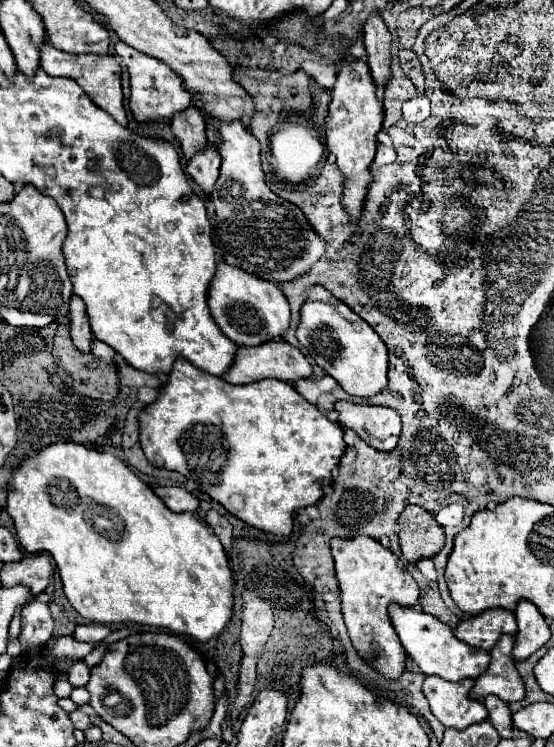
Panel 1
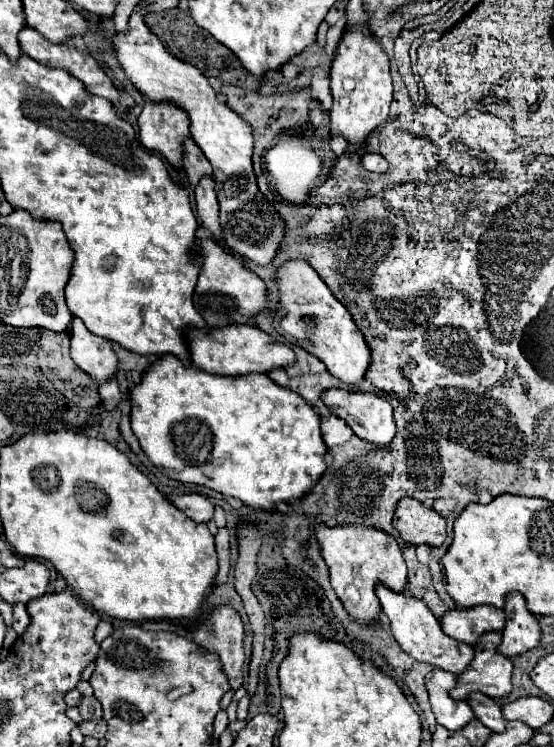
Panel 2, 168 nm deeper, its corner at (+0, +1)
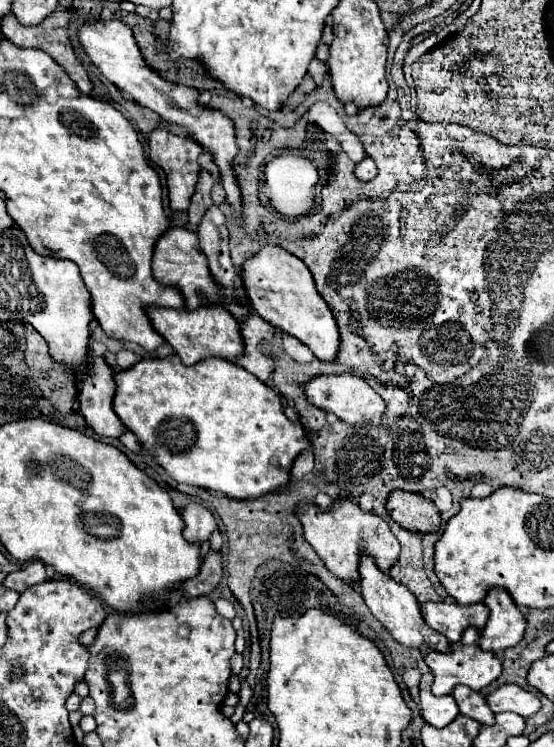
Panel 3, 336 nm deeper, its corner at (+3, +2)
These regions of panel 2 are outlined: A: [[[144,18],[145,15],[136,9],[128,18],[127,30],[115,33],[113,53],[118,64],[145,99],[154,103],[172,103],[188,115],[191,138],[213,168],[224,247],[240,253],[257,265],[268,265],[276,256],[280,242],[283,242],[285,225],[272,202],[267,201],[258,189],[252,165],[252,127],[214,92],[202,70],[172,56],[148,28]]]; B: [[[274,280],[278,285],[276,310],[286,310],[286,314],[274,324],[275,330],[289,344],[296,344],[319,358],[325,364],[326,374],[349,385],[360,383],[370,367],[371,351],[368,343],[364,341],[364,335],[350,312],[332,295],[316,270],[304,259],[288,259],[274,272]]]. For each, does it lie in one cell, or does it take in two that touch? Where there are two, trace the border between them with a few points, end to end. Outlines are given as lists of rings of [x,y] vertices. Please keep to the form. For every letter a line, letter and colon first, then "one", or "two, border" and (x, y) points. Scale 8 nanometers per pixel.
A: one
B: one

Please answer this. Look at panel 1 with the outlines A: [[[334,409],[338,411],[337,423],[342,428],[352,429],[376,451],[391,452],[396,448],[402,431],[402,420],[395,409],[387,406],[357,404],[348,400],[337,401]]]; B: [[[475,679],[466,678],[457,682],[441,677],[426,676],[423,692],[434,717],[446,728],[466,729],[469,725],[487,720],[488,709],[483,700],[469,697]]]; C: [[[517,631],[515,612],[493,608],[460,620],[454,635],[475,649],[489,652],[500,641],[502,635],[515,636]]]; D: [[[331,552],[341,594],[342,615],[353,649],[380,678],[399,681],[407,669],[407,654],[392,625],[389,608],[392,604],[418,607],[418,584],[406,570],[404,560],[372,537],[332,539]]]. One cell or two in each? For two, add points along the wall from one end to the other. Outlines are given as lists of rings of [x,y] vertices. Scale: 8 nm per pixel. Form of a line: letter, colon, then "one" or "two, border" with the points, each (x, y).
A: one
B: one
C: one
D: one

